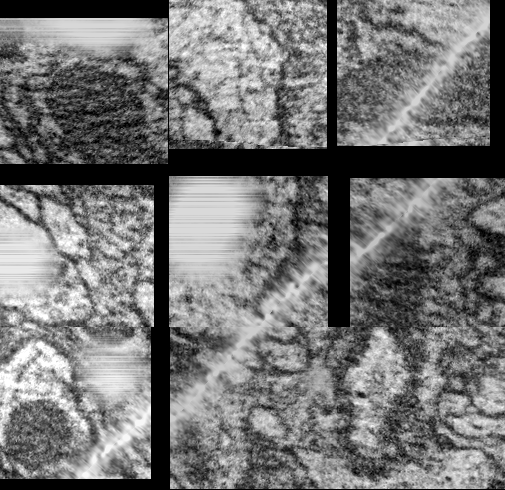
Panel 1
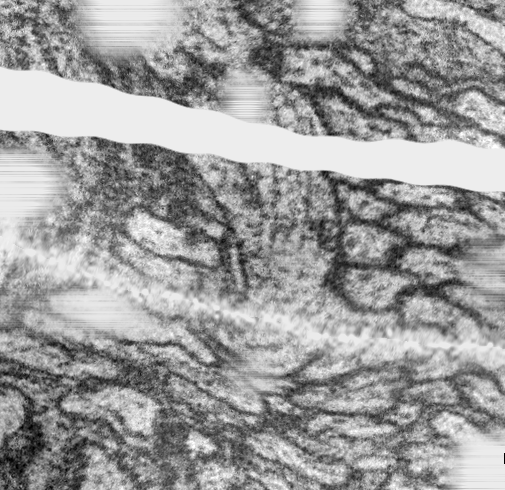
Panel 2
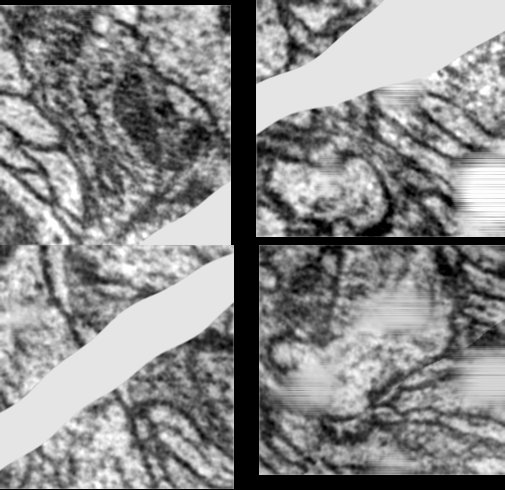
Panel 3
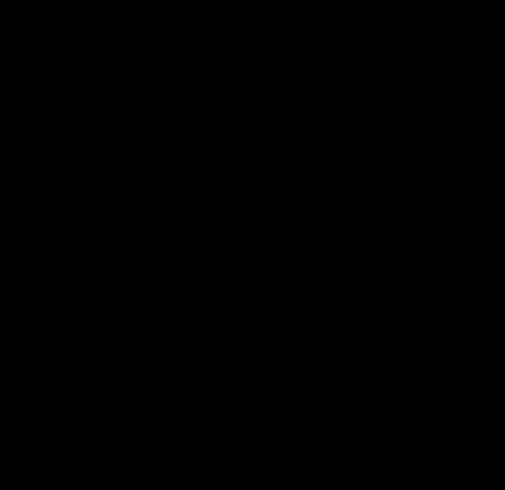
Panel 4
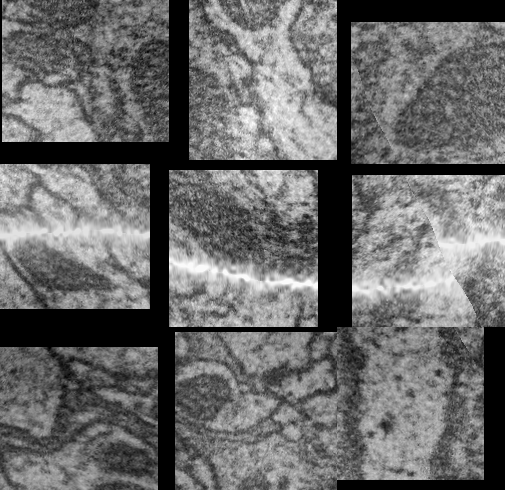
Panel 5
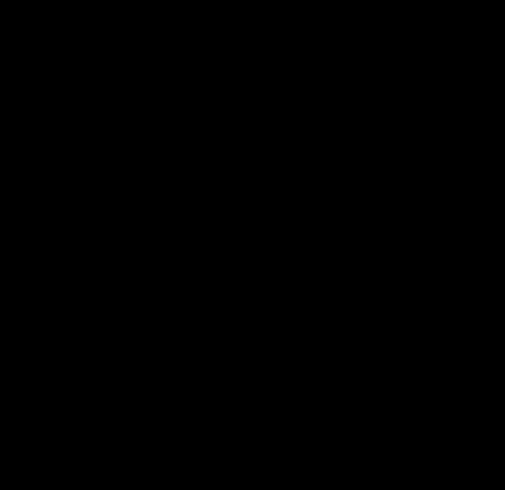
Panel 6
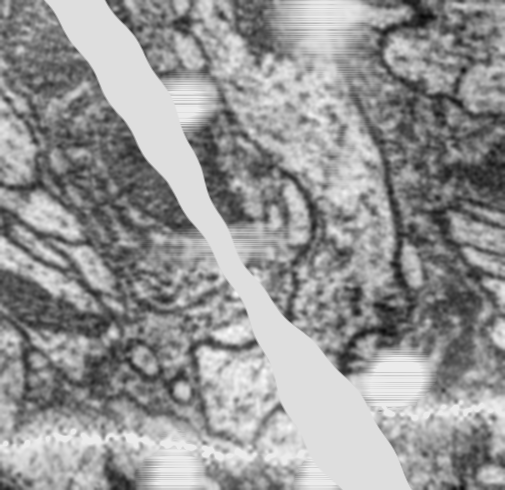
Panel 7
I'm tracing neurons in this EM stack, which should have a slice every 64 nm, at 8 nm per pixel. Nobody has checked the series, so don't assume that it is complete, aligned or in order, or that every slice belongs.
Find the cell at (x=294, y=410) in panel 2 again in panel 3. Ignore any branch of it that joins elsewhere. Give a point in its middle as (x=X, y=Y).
(x=384, y=415)

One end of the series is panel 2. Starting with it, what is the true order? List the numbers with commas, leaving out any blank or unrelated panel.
2, 3, 7, 1, 5

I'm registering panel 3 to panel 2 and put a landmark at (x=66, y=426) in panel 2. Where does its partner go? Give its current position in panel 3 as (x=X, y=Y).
(x=400, y=205)

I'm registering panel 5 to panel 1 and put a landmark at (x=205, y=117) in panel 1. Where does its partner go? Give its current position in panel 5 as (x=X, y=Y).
(x=248, y=192)

